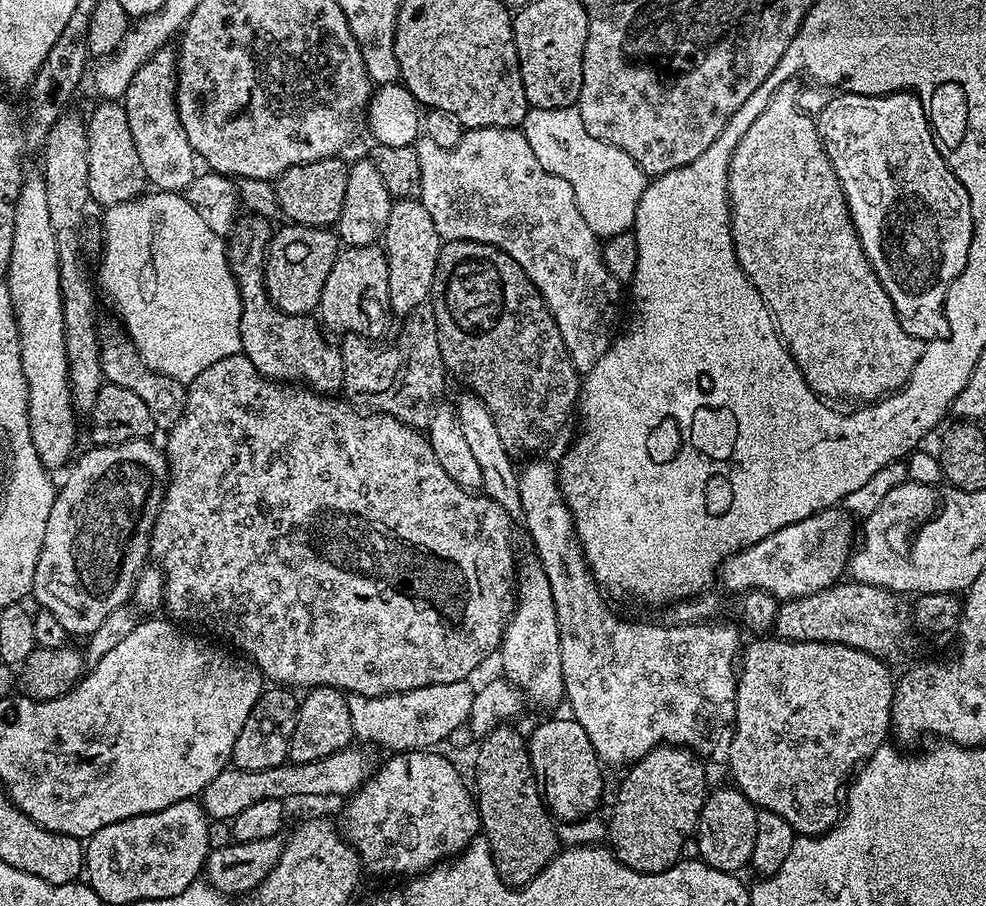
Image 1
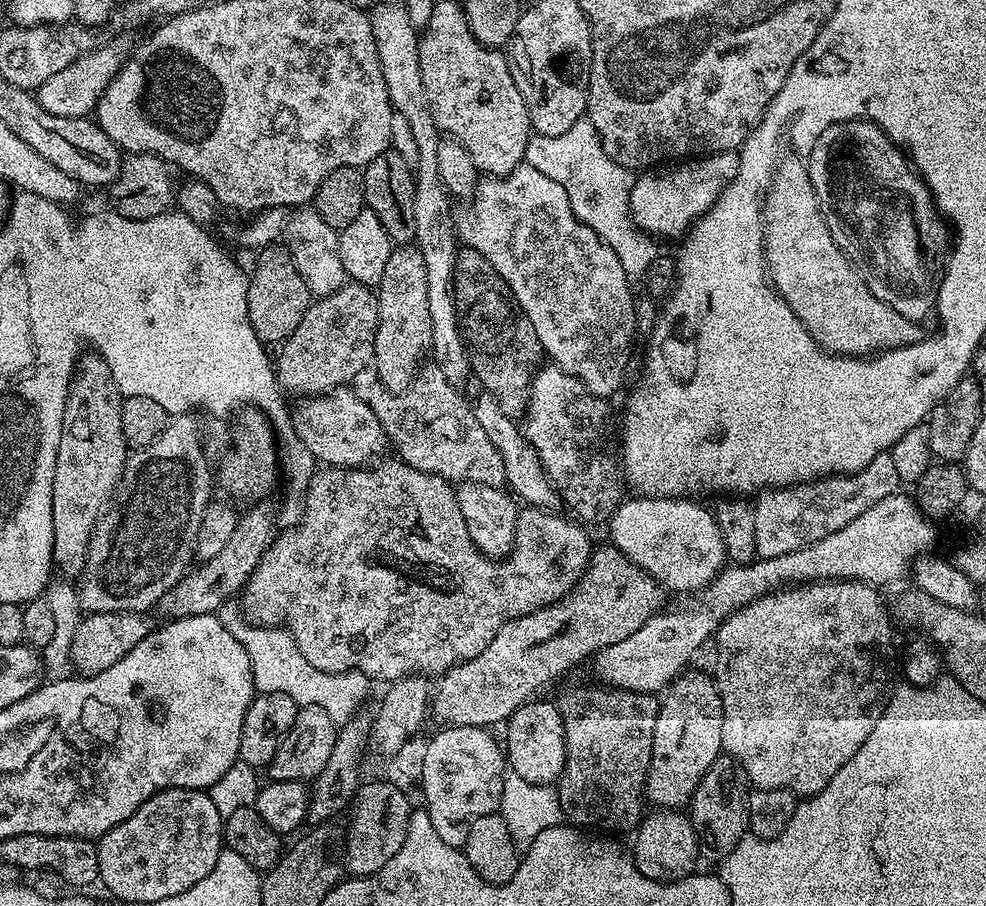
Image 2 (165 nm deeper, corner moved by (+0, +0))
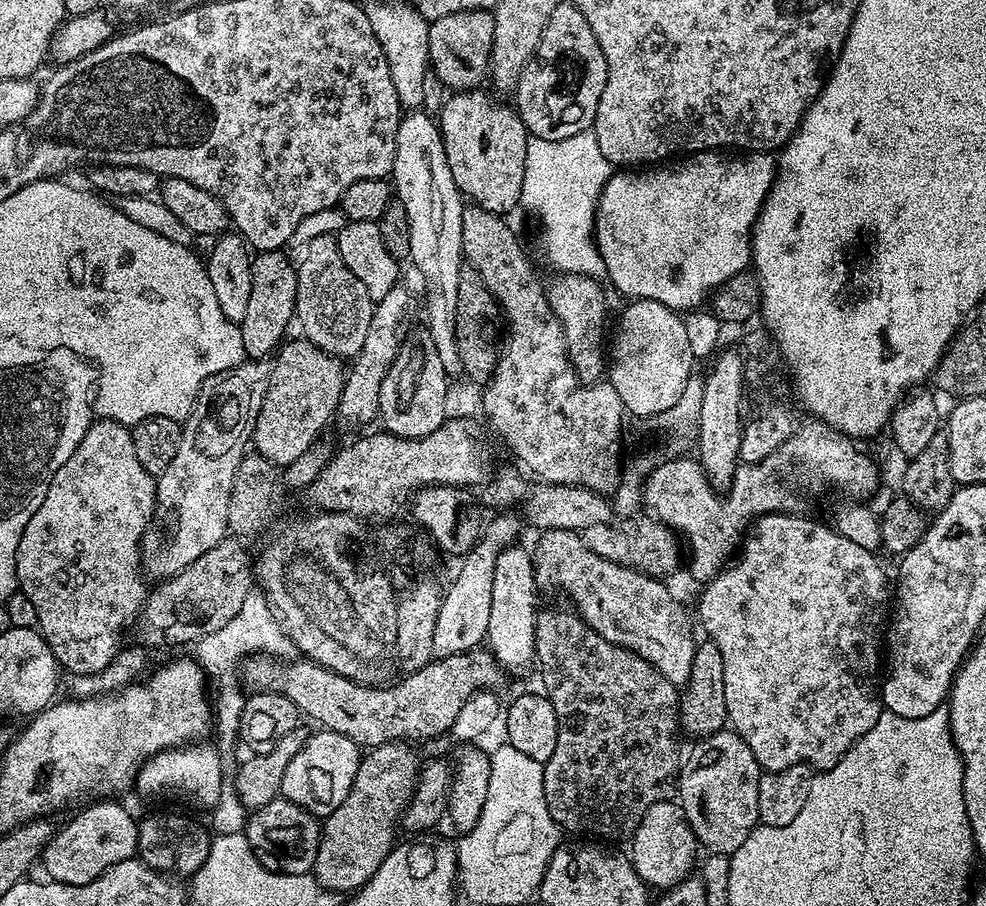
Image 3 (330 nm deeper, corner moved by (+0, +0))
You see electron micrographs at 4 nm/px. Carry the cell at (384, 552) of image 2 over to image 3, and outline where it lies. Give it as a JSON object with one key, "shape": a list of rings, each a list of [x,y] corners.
{"shape":[[[547,530],[534,548],[534,563],[536,566],[536,586],[541,593],[565,592],[574,605],[575,611],[583,616],[606,642],[614,642],[623,648],[629,648],[638,658],[650,662],[671,684],[684,686],[691,676],[694,665],[694,654],[698,643],[697,637],[692,637],[692,624],[688,621],[688,612],[672,600],[672,592],[667,588],[663,579],[647,576],[638,569],[628,568],[618,562],[608,561],[599,557],[584,541],[580,532],[570,530]]]}

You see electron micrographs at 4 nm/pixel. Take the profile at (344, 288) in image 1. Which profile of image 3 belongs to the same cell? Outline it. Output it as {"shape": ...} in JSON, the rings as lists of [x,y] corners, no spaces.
{"shape":[[[291,340],[281,344],[275,353],[266,402],[262,402],[251,439],[255,451],[277,466],[293,464],[310,445],[317,443],[316,435],[327,426],[328,419],[336,416],[346,375],[345,365],[340,365],[341,357],[328,356],[309,340]]]}

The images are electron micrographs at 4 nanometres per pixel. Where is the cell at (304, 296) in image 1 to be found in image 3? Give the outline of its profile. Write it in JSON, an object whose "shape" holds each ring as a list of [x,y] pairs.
{"shape":[[[283,251],[256,252],[252,259],[250,302],[247,303],[245,318],[239,322],[244,354],[250,360],[271,357],[285,343],[289,335],[288,323],[296,315],[296,264],[284,257]]]}

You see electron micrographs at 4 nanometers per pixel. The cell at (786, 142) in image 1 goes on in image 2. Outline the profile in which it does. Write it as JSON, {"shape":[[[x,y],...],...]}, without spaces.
{"shape":[[[803,159],[779,161],[772,182],[762,201],[762,219],[764,221],[764,262],[770,277],[770,283],[776,293],[794,310],[794,314],[806,326],[806,330],[826,352],[838,356],[871,357],[873,354],[888,352],[892,348],[901,348],[917,343],[921,339],[917,325],[902,318],[886,302],[872,296],[864,277],[856,271],[851,260],[834,242],[830,230],[820,213],[820,204],[812,189],[808,177],[808,165]]]}

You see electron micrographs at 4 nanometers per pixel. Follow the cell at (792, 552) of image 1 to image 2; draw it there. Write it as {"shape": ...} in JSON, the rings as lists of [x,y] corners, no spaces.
{"shape":[[[641,497],[625,499],[609,517],[610,542],[632,564],[639,566],[649,577],[661,587],[669,591],[676,590],[682,594],[692,594],[711,583],[722,568],[725,567],[726,557],[722,534],[716,525],[716,517],[702,505],[689,497]]]}

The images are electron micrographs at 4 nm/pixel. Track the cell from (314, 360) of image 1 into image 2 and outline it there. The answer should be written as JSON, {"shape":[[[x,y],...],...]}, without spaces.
{"shape":[[[352,386],[331,388],[323,396],[310,396],[301,399],[297,403],[300,405],[291,409],[292,425],[298,434],[298,438],[306,446],[306,450],[310,450],[310,454],[321,465],[338,468],[359,468],[380,458],[375,458],[375,456],[382,455],[384,448],[389,447],[388,436],[385,434],[383,426],[378,422],[371,403],[365,397],[363,400],[354,389],[355,387]]]}

